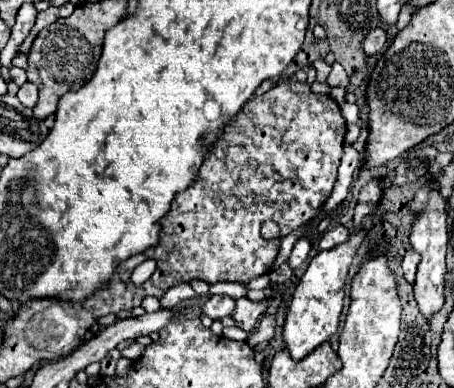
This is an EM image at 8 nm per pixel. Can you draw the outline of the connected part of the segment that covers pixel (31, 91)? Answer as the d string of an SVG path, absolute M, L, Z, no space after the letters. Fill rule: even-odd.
M26 82L20 90L18 90L18 100L24 104L24 106L28 106L28 108L32 108L34 104L36 104L36 100L38 100L38 88L36 86L32 86L30 82Z

